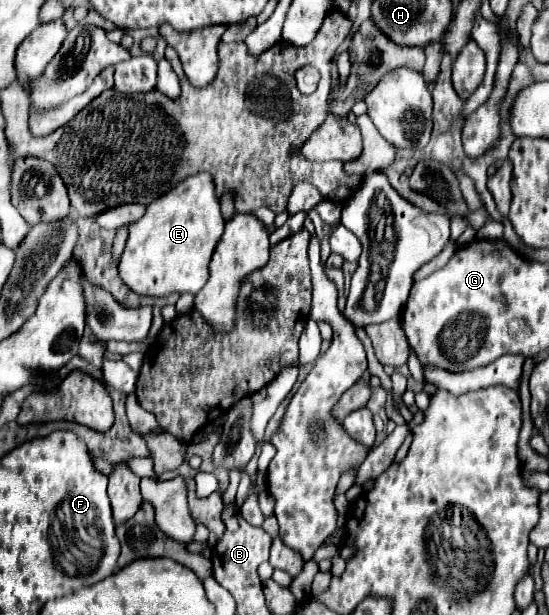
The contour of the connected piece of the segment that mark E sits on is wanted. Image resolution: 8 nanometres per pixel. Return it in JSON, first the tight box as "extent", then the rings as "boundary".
{"extent":[117,175,225,295],"boundary":[[[191,175],[163,197],[151,201],[143,219],[129,227],[129,239],[117,267],[119,277],[137,295],[195,295],[209,279],[209,261],[223,235],[223,227],[225,219],[219,211],[211,175]]]}

